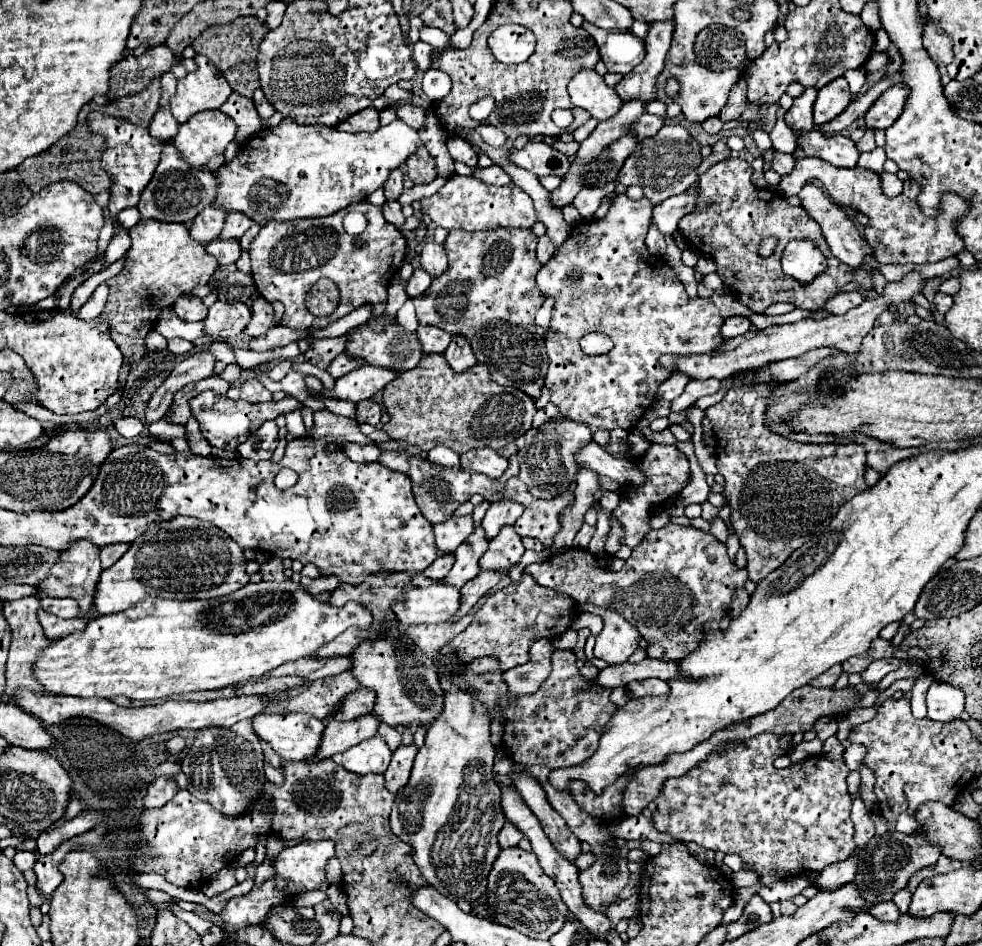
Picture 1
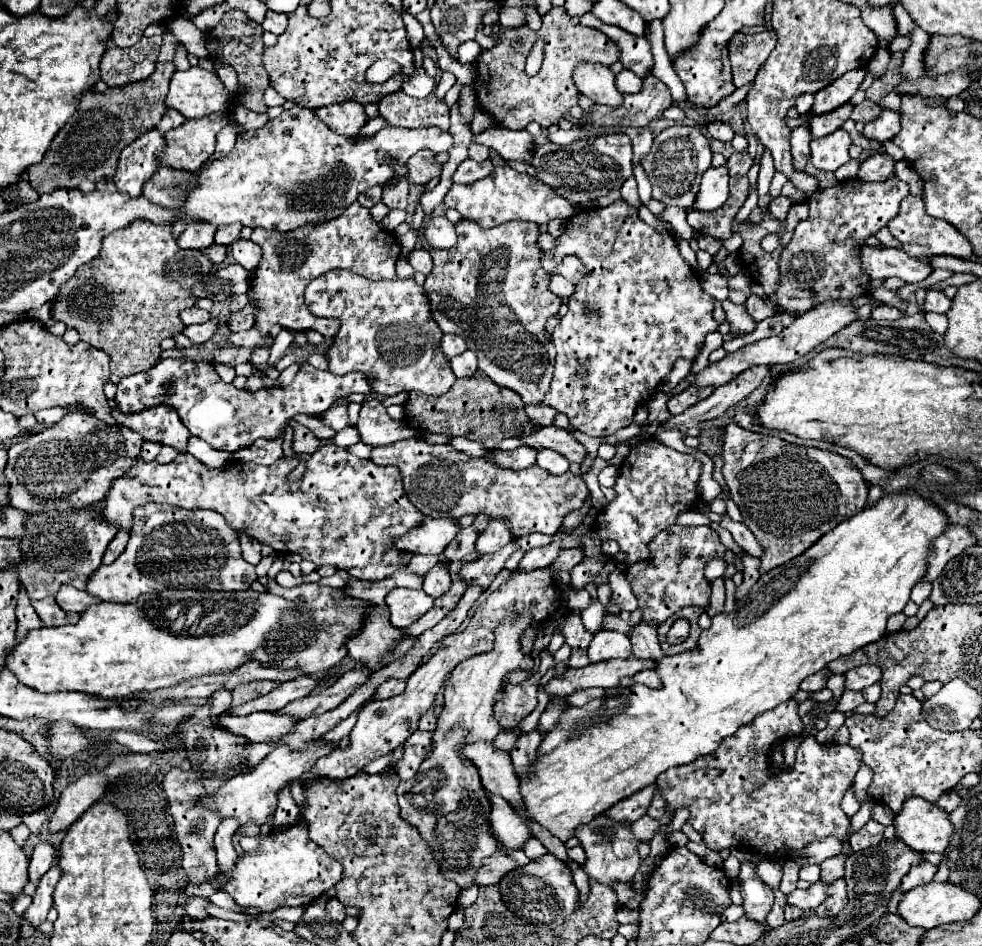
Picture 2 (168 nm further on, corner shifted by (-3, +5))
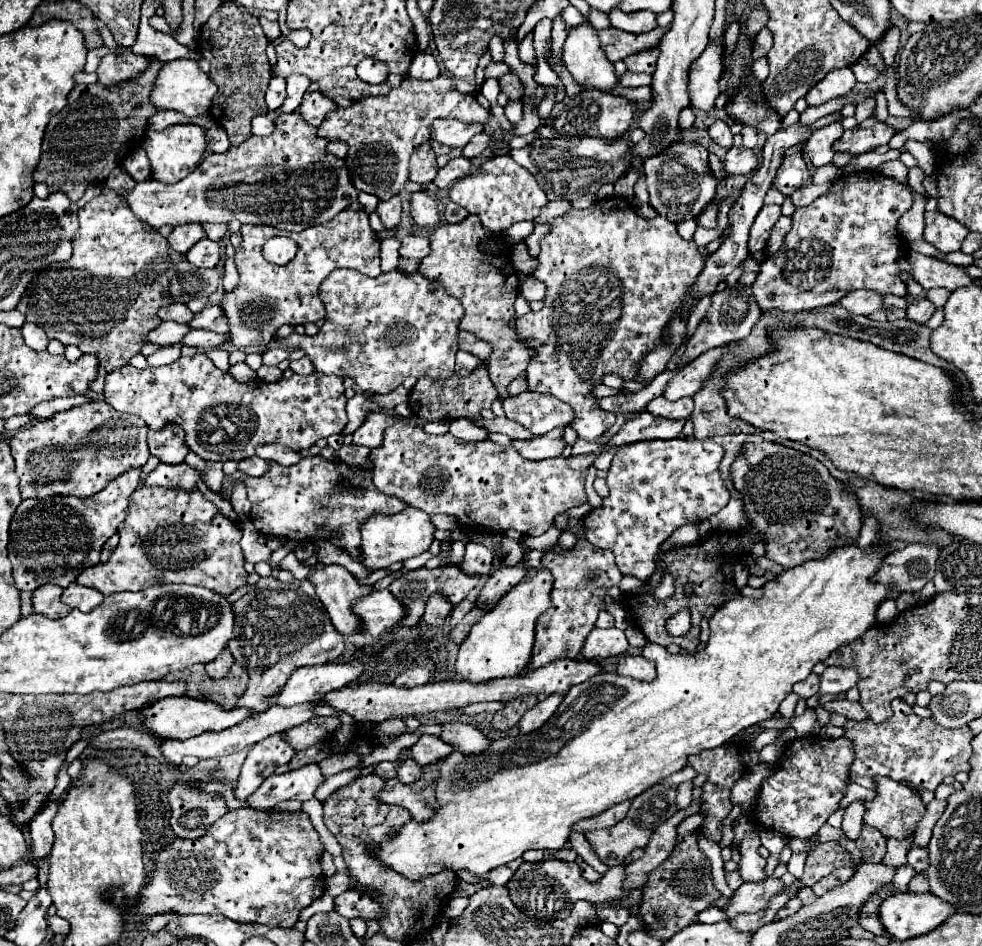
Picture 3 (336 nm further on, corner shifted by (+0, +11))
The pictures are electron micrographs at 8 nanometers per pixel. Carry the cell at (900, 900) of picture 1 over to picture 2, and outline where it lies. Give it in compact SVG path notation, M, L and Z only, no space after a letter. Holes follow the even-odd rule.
M922 862L922 864L916 864L910 868L910 872L904 876L902 880L902 888L908 892L916 886L922 886L926 882L932 882L934 874L938 872L938 866L932 866L930 862Z

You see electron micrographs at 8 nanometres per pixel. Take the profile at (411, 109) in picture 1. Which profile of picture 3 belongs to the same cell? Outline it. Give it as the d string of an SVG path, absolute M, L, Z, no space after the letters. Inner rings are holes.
M439 76L433 82L419 82L413 78L405 78L403 84L391 90L387 96L367 96L367 98L357 100L351 108L339 108L337 112L331 112L325 118L325 122L317 128L317 134L329 140L345 140L349 144L349 154L345 160L347 160L347 168L349 168L355 188L375 194L379 200L389 200L391 196L399 194L399 190L403 188L407 180L405 170L403 168L385 170L379 164L361 166L361 162L357 162L359 156L363 152L369 152L371 148L381 150L383 146L391 146L401 152L401 160L409 160L411 152L419 144L429 140L429 128L435 118L453 118L461 122L487 124L489 110L485 110L473 96L461 94L455 88L453 80L447 76Z

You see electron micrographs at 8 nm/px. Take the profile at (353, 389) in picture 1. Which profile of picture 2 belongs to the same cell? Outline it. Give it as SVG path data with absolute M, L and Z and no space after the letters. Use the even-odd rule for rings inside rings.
M166 358L146 372L122 378L118 382L118 392L114 402L116 408L126 416L136 414L148 406L168 404L178 412L180 420L184 422L184 426L190 430L192 436L202 438L214 450L238 452L242 448L252 446L258 438L266 438L266 440L280 438L286 432L288 422L296 414L322 416L338 400L354 392L370 394L370 384L362 380L360 372L350 376L330 376L330 372L302 364L300 372L288 386L272 386L272 388L248 392L222 382L212 362L208 360L182 362L182 360ZM164 382L172 384L168 392L164 390Z

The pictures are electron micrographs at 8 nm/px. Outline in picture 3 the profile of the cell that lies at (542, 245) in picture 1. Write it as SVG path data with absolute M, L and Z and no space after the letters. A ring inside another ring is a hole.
M519 242L513 246L513 266L521 272L521 274L533 274L535 268L539 266L537 258L529 254L529 248L525 242Z

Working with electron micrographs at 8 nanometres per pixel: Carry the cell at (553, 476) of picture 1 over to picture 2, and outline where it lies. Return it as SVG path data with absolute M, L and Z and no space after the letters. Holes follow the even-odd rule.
M538 452L536 464L544 470L548 470L550 474L564 474L570 466L570 462L564 456L558 456L556 452Z

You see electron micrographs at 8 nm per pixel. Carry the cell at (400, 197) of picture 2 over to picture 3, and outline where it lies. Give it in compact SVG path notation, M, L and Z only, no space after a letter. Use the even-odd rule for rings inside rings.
M389 198L387 202L381 200L377 206L377 214L381 216L385 228L395 228L399 226L399 218L401 218L401 198Z

